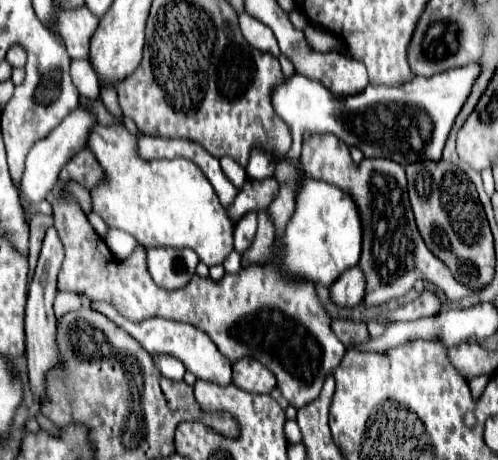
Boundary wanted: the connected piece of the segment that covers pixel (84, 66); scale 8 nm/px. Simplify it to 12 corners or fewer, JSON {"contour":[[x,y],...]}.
{"contour":[[71,60],[72,83],[86,99],[100,93],[98,75],[88,61]]}

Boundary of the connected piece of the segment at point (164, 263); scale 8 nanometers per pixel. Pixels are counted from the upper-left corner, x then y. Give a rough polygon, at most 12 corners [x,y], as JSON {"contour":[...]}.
{"contour":[[148,249],[148,273],[164,289],[184,287],[192,249]]}

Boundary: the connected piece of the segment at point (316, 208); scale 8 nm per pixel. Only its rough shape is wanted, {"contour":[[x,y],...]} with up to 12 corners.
{"contour":[[306,177],[276,257],[332,285],[358,265],[354,199]]}

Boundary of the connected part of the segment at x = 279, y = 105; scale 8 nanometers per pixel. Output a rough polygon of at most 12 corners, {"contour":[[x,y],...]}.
{"contour":[[480,63],[338,99],[294,73],[276,89],[290,125],[366,157],[440,161]]}

